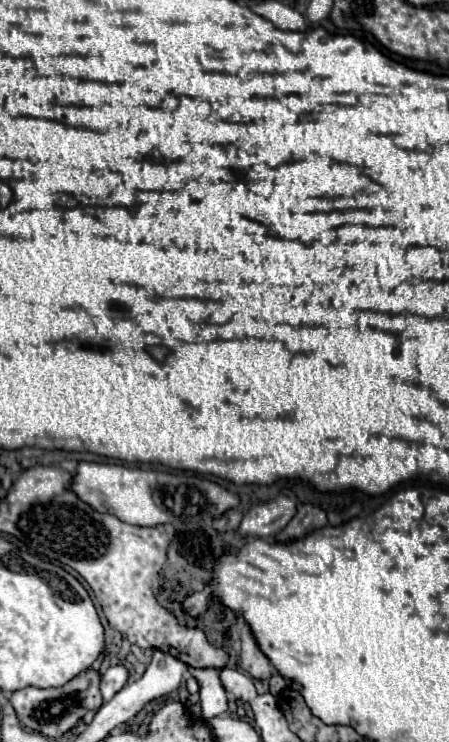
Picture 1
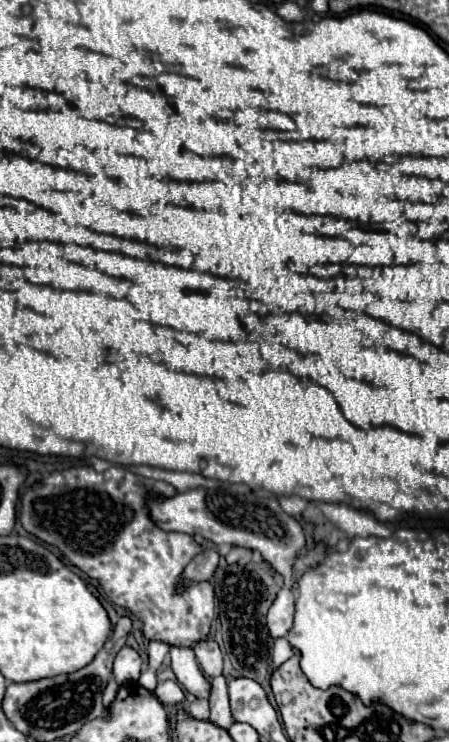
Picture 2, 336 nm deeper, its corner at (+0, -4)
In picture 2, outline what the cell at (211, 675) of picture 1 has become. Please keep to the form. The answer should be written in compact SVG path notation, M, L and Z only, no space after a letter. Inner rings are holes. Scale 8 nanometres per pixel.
M170 648L172 670L178 682L196 698L210 698L210 682L198 668L192 648Z

